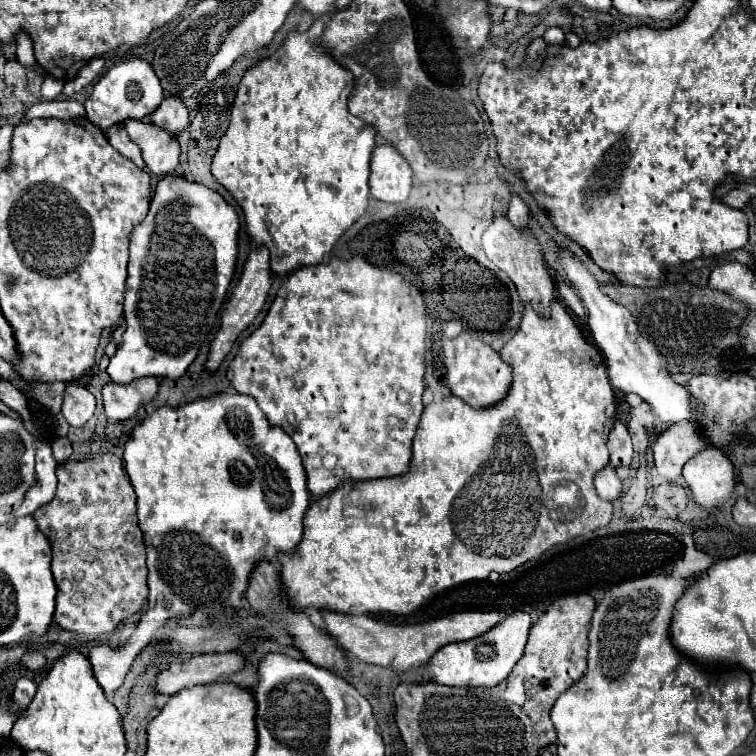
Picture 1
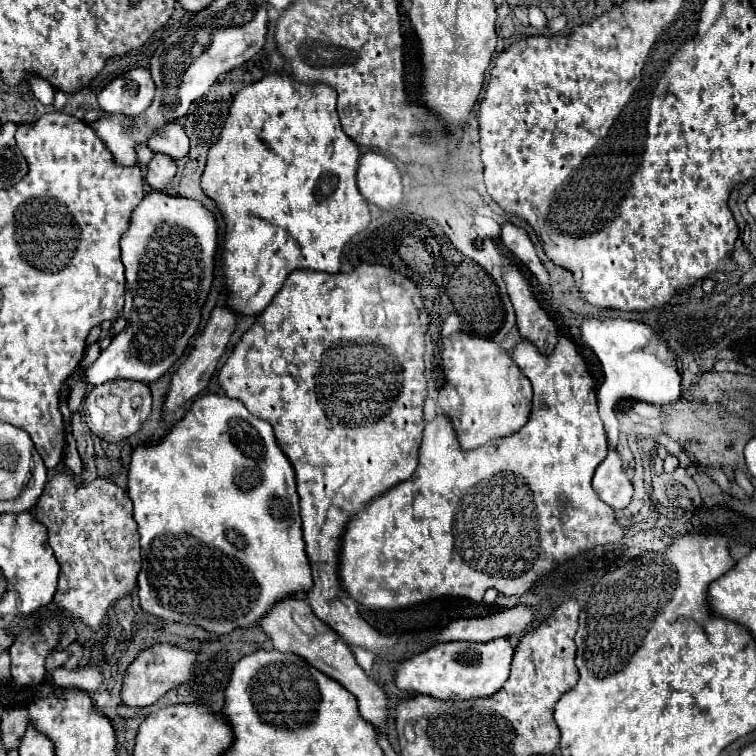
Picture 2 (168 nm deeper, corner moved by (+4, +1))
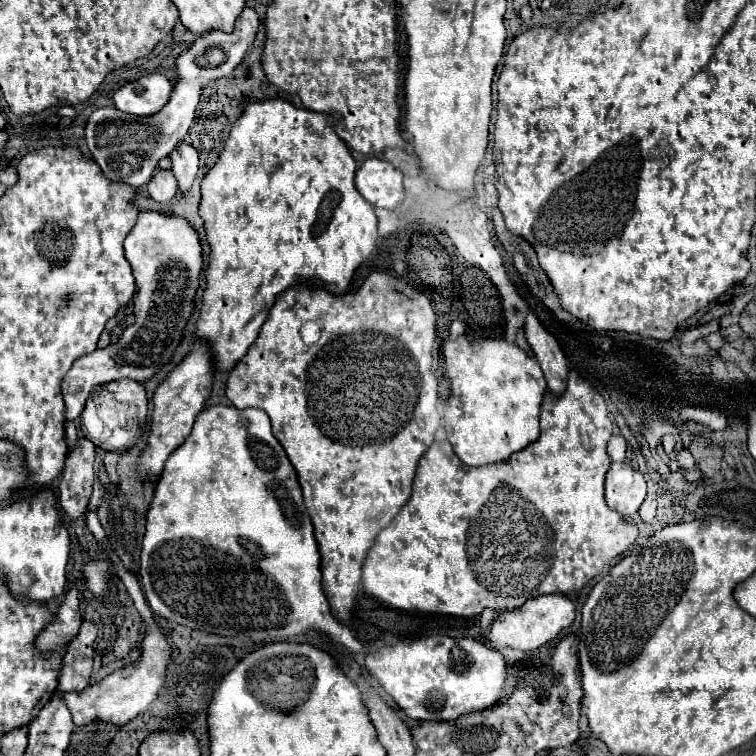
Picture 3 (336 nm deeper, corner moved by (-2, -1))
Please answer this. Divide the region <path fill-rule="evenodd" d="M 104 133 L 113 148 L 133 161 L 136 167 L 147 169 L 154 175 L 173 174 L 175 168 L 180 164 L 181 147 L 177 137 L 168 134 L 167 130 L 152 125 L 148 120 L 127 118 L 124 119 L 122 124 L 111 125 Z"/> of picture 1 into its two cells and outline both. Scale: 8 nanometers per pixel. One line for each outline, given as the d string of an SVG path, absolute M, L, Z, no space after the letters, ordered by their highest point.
M127 118L122 126L129 138L139 146L148 172L157 176L173 174L180 164L181 147L177 137L148 120Z
M122 124L111 125L104 133L113 148L120 151L127 159L133 161L136 167L146 169L139 146L129 138L129 134L127 134Z

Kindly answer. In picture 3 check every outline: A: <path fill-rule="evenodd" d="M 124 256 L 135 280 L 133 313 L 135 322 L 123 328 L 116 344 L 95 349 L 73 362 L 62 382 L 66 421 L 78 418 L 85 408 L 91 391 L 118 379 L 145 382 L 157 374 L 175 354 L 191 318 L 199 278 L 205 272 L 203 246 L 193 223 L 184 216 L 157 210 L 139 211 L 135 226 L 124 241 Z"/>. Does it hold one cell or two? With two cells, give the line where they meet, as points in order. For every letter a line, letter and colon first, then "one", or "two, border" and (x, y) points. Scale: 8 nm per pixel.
A: one

